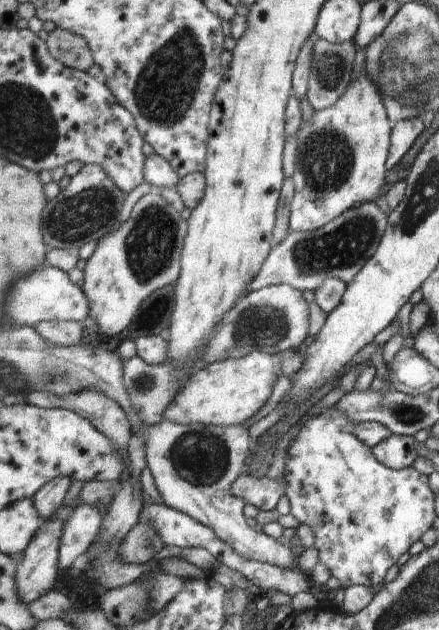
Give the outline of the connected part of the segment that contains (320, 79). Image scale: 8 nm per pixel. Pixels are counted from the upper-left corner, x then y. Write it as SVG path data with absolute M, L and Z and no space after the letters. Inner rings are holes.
M316 37L312 45L313 66L306 99L314 110L325 109L343 95L352 80L356 49L353 39L334 44Z

